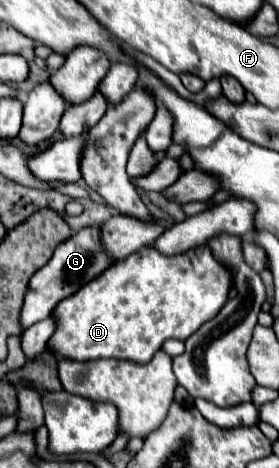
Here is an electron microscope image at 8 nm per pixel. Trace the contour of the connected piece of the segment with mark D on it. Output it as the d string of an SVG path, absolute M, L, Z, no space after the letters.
M147 246L111 264L101 276L55 306L55 332L47 350L77 362L115 358L145 364L167 338L187 340L203 322L211 320L227 302L229 288L231 272L213 258L207 246L177 256L163 256Z

